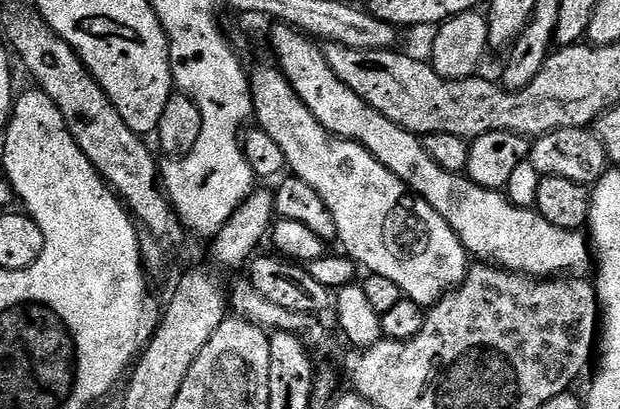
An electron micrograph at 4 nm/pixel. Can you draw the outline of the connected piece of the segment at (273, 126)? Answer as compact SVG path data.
M252 69L249 74L251 102L255 105L254 121L258 129L269 132L270 139L281 148L287 161L287 170L294 177L305 180L305 184L309 184L309 188L313 188L313 192L325 200L325 208L329 208L333 216L338 245L343 245L342 253L362 269L364 266L367 274L393 280L393 284L401 288L404 298L424 308L437 305L447 293L463 283L469 269L469 255L453 228L449 228L449 224L445 224L445 220L437 216L437 212L433 212L433 208L429 208L423 198L415 197L404 182L397 180L397 176L393 176L393 172L381 164L381 160L361 148L361 144L339 138L327 131L315 119L313 112L301 104L297 92L293 92L285 76L278 69L270 69Z

